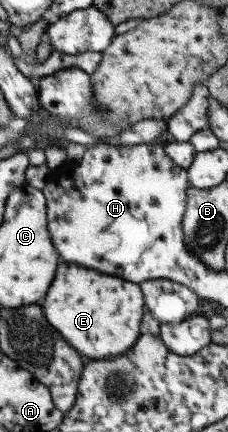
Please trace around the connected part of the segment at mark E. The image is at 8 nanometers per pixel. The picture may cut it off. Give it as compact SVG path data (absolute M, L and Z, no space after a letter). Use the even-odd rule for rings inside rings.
M58 264L55 281L41 302L49 323L63 335L63 339L91 360L114 358L129 351L140 337L144 314L144 295L140 285L119 277L99 273L81 265ZM57 287L59 297L57 299ZM83 297L83 299L75 299Z

